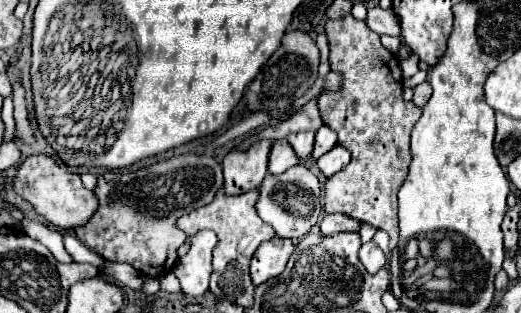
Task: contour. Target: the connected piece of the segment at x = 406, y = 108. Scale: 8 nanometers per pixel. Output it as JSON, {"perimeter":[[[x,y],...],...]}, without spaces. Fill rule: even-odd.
{"perimeter":[[[345,16],[339,20],[325,22],[325,34],[329,40],[329,64],[333,72],[343,76],[339,90],[327,90],[319,96],[319,112],[323,124],[333,128],[339,136],[339,144],[351,152],[351,162],[341,172],[333,174],[325,182],[325,212],[341,212],[359,222],[367,222],[375,228],[381,228],[389,234],[391,242],[389,248],[397,246],[397,192],[407,176],[407,168],[411,162],[409,154],[409,138],[415,122],[421,118],[421,110],[413,102],[403,102],[403,76],[399,68],[399,60],[387,52],[381,42],[379,34],[371,32],[365,22],[355,20],[353,16]]]}

